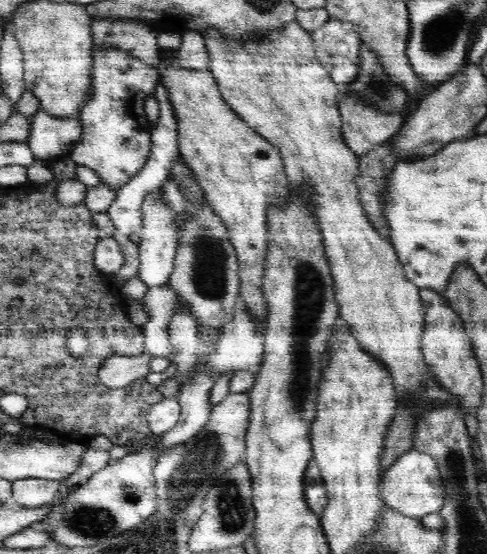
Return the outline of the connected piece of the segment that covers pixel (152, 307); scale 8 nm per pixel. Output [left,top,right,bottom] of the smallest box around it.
[141,283,180,359]

